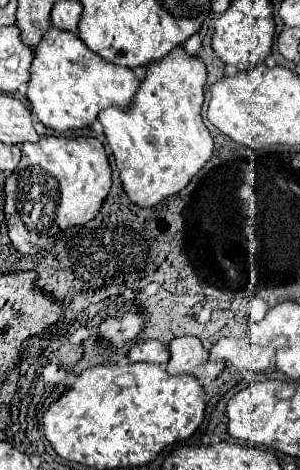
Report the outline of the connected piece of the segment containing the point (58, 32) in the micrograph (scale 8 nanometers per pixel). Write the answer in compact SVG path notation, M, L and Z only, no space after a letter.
M53 27L45 33L43 41L33 51L33 61L31 61L29 73L31 73L31 79L29 79L27 99L31 101L33 113L43 125L47 125L59 133L91 125L91 121L97 119L97 113L109 105L127 107L141 83L133 69L123 67L123 65L113 65L113 63L101 59L75 33L63 33L63 29L53 29Z

